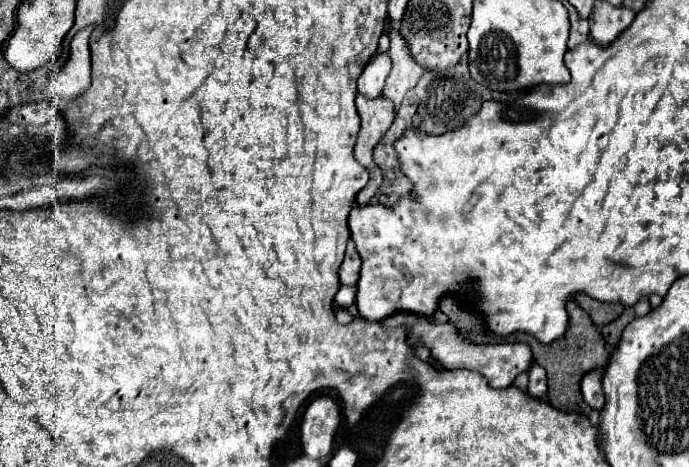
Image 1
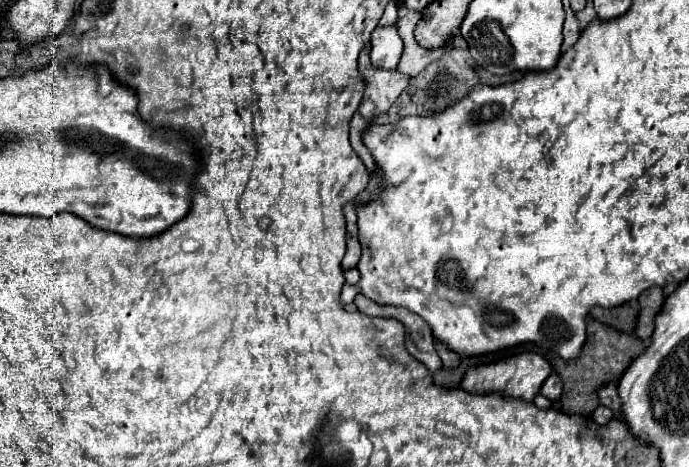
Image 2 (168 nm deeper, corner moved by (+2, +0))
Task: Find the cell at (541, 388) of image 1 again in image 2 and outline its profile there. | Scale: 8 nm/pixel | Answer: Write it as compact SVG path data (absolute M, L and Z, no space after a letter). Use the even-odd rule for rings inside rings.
M552 373L552 375L544 381L540 393L542 393L544 397L548 397L550 401L558 401L560 395L562 395L562 381L560 381L560 377L558 377L556 373Z

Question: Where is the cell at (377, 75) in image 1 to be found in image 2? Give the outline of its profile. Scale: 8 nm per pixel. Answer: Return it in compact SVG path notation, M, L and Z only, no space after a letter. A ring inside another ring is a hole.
M398 25L376 27L372 33L372 63L380 69L396 69L402 57L404 41L398 33Z

